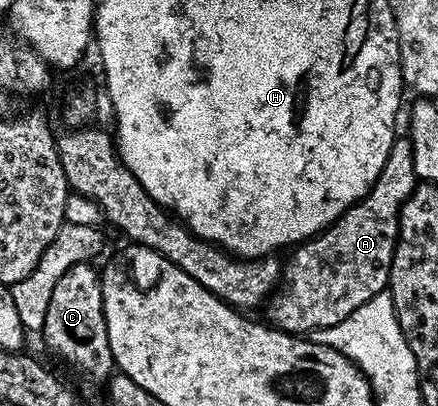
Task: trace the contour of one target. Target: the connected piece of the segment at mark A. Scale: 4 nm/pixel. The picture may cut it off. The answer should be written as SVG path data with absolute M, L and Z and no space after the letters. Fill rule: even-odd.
M396 137L375 187L333 225L294 247L291 263L281 270L282 285L266 303L266 321L287 334L309 336L314 330L341 324L361 304L384 293L391 280L391 261L399 240L399 213L416 185L411 143L406 137Z

